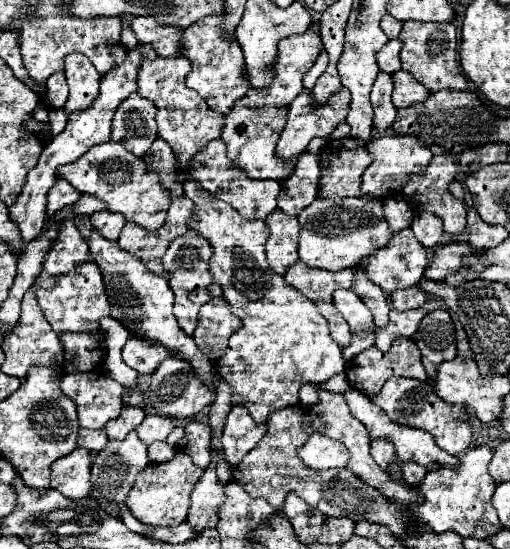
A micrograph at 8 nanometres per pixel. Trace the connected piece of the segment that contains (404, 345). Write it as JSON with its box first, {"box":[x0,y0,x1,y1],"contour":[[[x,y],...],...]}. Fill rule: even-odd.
{"box":[346,338,426,396],"contour":[[[396,338],[388,352],[380,352],[376,346],[372,346],[372,348],[360,352],[358,356],[354,356],[354,360],[350,360],[346,364],[346,376],[348,376],[352,388],[364,392],[366,396],[372,396],[384,386],[384,382],[390,376],[406,376],[406,378],[426,380],[426,370],[424,370],[422,362],[420,362],[418,346],[410,338]],[[348,370],[350,370],[350,376],[348,376]]]}

